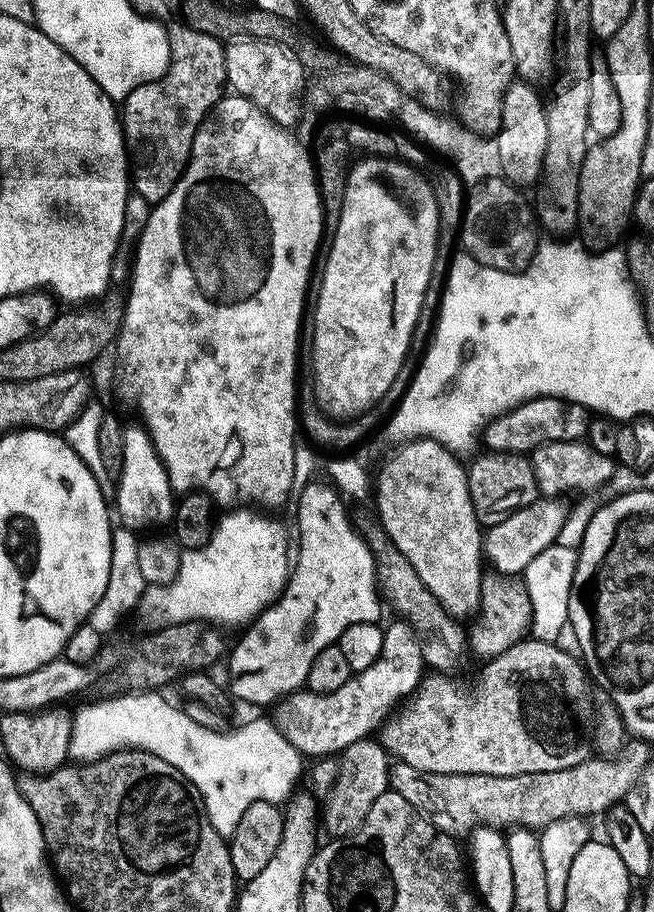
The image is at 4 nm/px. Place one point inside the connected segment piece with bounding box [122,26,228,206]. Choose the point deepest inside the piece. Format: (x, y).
(160, 119)

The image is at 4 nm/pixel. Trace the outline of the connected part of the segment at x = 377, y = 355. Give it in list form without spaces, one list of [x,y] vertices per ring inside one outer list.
[[[389,159],[385,164],[388,165],[385,166],[380,180],[375,180],[372,176],[364,176],[360,168],[354,169],[353,172],[351,169],[347,173],[348,188],[344,191],[344,209],[338,222],[338,230],[334,234],[334,246],[330,246],[330,258],[326,262],[322,290],[318,294],[316,303],[316,314],[310,320],[312,324],[312,369],[310,372],[314,377],[316,402],[320,411],[336,422],[354,420],[357,416],[363,416],[364,413],[369,412],[384,397],[386,390],[390,390],[390,382],[398,378],[398,370],[410,354],[414,326],[418,322],[422,298],[426,294],[426,286],[430,282],[432,267],[436,261],[436,241],[440,239],[440,227],[438,226],[438,206],[434,202],[431,186],[417,169],[399,159]]]

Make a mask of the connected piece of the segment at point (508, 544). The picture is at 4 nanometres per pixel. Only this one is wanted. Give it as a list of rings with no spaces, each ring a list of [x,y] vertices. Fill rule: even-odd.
[[[537,500],[512,512],[485,531],[482,548],[485,557],[490,558],[499,573],[503,575],[523,573],[536,555],[557,541],[568,513],[567,505],[564,506],[562,503],[564,502],[560,500]]]

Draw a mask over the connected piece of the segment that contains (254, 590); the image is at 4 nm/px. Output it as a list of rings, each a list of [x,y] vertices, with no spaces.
[[[252,510],[229,512],[232,512],[229,516],[219,517],[210,542],[201,548],[187,549],[181,560],[182,549],[175,539],[163,540],[162,537],[156,536],[153,540],[140,540],[138,566],[142,566],[142,578],[149,585],[160,584],[157,588],[149,587],[138,603],[138,612],[141,612],[152,626],[193,622],[207,622],[212,626],[244,626],[257,619],[260,613],[277,599],[278,594],[284,591],[284,585],[290,575],[290,548],[288,552],[283,528],[272,520],[255,516],[252,513],[255,511]]]

